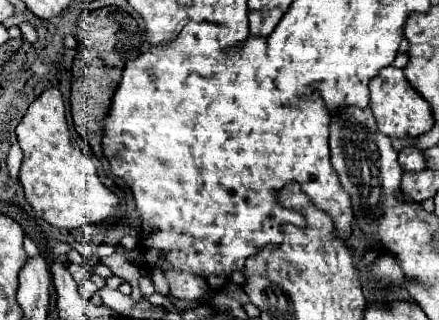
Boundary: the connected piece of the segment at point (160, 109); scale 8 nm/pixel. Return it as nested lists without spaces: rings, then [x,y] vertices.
[[[190,22],[178,36],[178,44],[176,46],[164,46],[164,48],[152,48],[144,54],[140,54],[138,58],[126,62],[122,80],[118,84],[118,90],[114,92],[114,98],[110,102],[110,114],[106,114],[106,122],[104,122],[104,138],[102,138],[102,146],[104,146],[104,156],[110,162],[112,174],[120,176],[126,186],[132,190],[134,194],[134,202],[136,202],[136,210],[140,214],[140,222],[142,222],[142,242],[138,242],[138,246],[142,250],[158,250],[158,252],[168,252],[170,256],[162,256],[162,260],[154,260],[154,264],[146,264],[142,266],[142,276],[138,280],[140,288],[154,288],[150,270],[158,268],[164,272],[164,278],[170,286],[170,296],[176,300],[200,300],[204,296],[208,296],[210,292],[220,290],[220,286],[224,286],[230,278],[232,272],[236,270],[244,270],[244,264],[250,256],[256,256],[264,246],[268,244],[280,244],[282,242],[282,226],[284,224],[294,224],[298,228],[306,226],[306,218],[296,212],[296,210],[286,210],[280,202],[278,202],[278,194],[280,190],[290,184],[290,182],[298,182],[300,190],[304,194],[308,194],[312,198],[312,202],[316,204],[316,208],[324,210],[332,222],[334,222],[334,236],[340,240],[350,240],[352,236],[352,202],[350,202],[350,194],[346,194],[346,190],[342,188],[338,174],[332,168],[330,162],[330,148],[328,148],[328,122],[330,116],[326,116],[326,108],[322,104],[320,98],[306,98],[294,104],[278,104],[280,98],[280,82],[278,82],[278,66],[271,59],[272,68],[266,66],[266,38],[252,38],[248,36],[248,40],[244,42],[244,46],[240,50],[234,48],[220,48],[218,40],[218,26],[210,24],[210,22]]]

